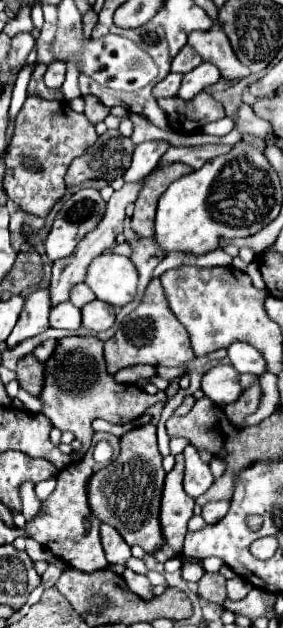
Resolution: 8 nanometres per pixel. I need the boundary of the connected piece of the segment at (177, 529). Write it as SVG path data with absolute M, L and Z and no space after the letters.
M183 454L175 456L177 464L165 478L165 490L161 500L161 530L165 544L153 554L159 562L167 562L181 556L181 546L187 534L187 522L193 516L195 500L183 490Z

